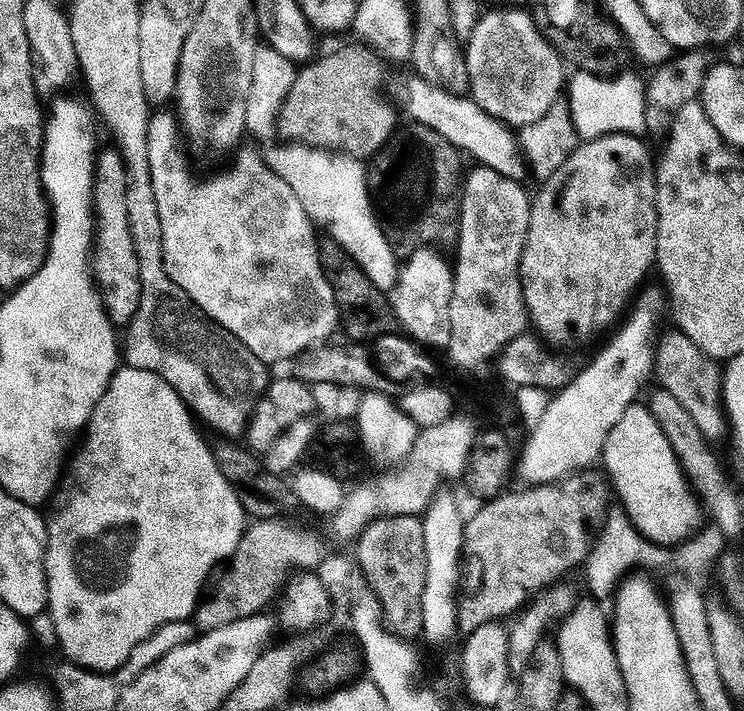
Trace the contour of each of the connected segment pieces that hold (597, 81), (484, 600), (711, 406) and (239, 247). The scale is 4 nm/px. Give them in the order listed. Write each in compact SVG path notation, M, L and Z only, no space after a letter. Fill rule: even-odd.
M621 70L614 76L595 76L589 72L573 71L566 84L568 112L572 120L563 105L557 102L536 123L519 129L521 151L532 176L534 174L538 180L545 180L560 169L562 162L577 146L576 132L584 140L593 140L596 136L605 136L611 132L640 134L645 131L644 80L628 71Z
M577 471L555 483L520 486L517 492L501 491L500 495L485 499L481 503L484 505L465 519L462 575L456 602L456 626L461 633L473 632L478 626L519 613L536 593L566 575L568 568L579 569L587 561L593 541L590 532L588 536L588 527L595 525L610 507L609 481L594 471Z
M671 330L664 337L661 335L655 341L655 363L654 376L658 378L659 387L670 390L670 394L674 394L674 398L678 398L680 405L686 410L686 414L690 414L690 418L694 418L695 425L698 430L702 430L702 434L710 442L725 439L726 436L726 417L724 415L724 406L722 403L722 368L715 360L711 360L709 356L702 350L698 350L698 346L694 346L694 342L690 342L690 338L686 338L686 334L682 334L679 330Z
M156 110L148 117L148 169L150 170L150 186L154 192L154 206L158 208L158 222L162 224L162 258L164 269L170 279L180 287L206 313L216 324L221 324L227 332L234 334L243 344L252 344L252 352L259 360L269 366L275 366L279 360L291 361L301 352L327 341L332 331L338 328L338 313L336 311L336 299L332 293L332 287L320 265L318 251L317 229L309 220L302 202L290 190L290 186L276 172L275 167L270 166L252 148L240 146L235 149L236 165L229 172L221 176L214 176L210 180L195 180L188 169L188 160L184 157L184 148L180 145L182 133L178 127L178 121L171 111ZM268 340L280 340L280 344L268 344Z

